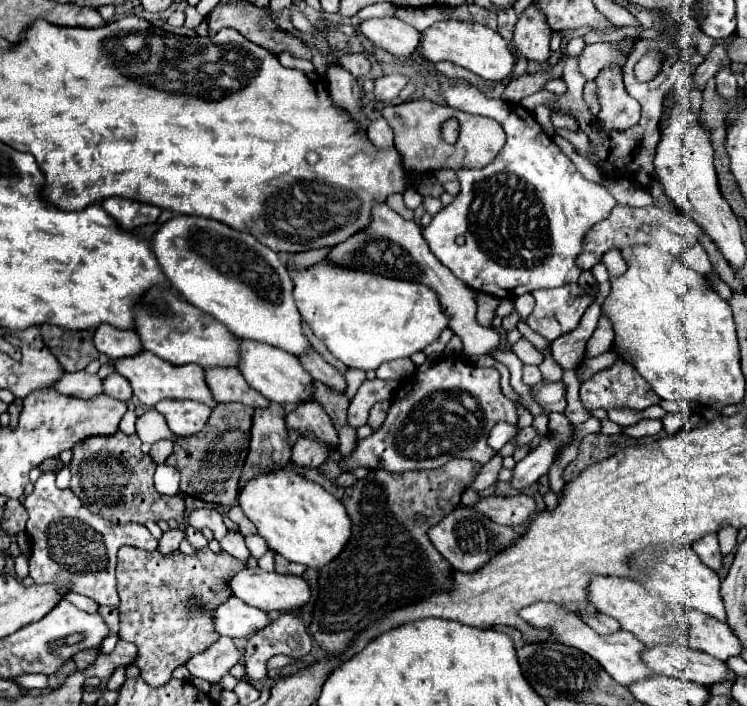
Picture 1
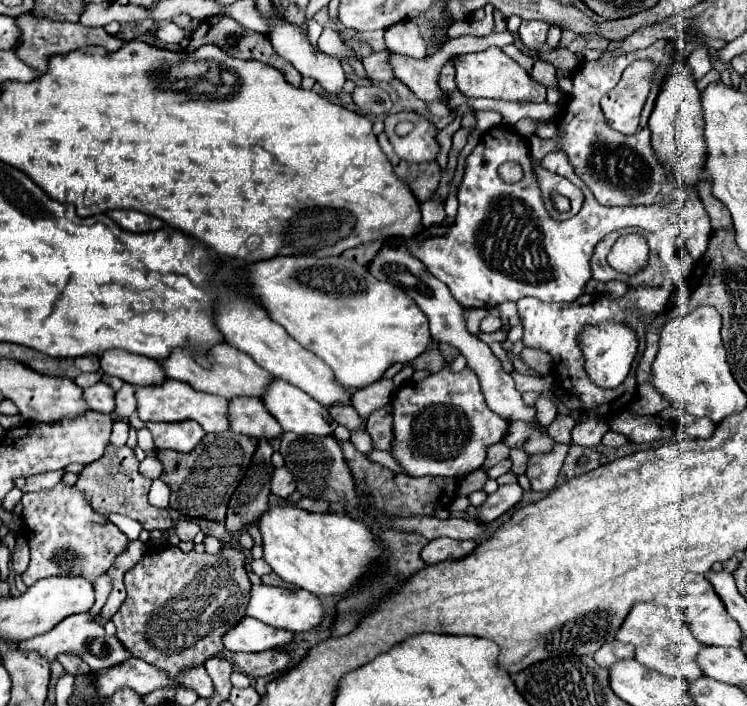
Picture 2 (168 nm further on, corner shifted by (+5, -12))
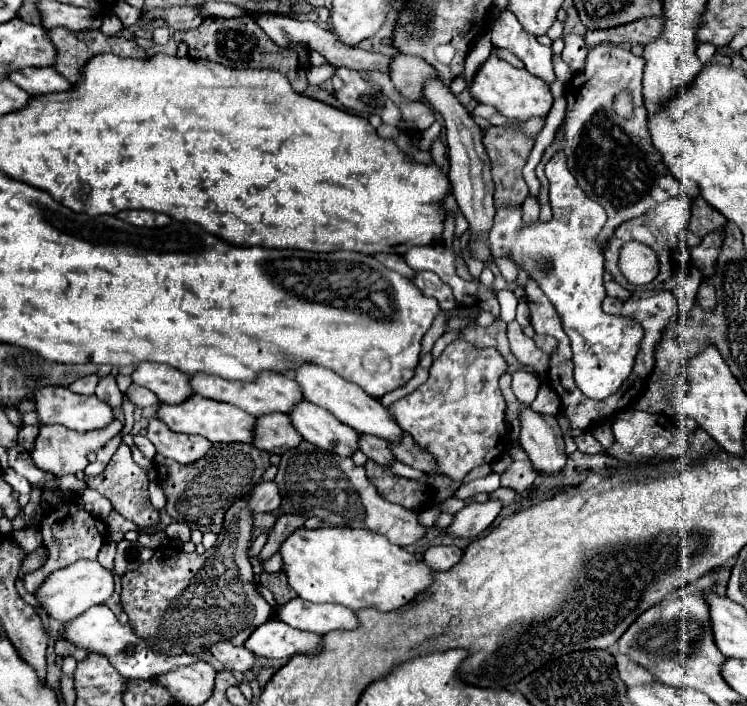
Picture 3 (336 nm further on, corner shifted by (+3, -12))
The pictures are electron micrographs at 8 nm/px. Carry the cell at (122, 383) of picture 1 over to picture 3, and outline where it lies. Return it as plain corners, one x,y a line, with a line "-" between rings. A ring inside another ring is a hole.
131,384
129,388
127,388
127,398
133,402
133,406
135,408
145,408
145,406
153,406
153,404
157,404
159,402
159,398
151,392
151,390
145,390
145,388
141,388
141,386
135,386
135,384

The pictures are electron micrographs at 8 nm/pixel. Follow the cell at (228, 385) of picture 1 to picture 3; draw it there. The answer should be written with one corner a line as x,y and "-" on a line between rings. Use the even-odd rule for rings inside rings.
273,412
273,414
255,418
253,446
261,448
261,450
281,454
289,448
295,448
301,440
303,438
291,426
289,416
285,416
281,412

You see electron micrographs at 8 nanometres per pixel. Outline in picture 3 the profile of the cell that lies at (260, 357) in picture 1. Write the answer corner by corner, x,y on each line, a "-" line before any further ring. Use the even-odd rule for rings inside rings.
305,398
293,404
289,418
293,420
293,428
317,448
335,452
339,456
351,456
351,452
357,450
357,430
341,424
331,416
331,412

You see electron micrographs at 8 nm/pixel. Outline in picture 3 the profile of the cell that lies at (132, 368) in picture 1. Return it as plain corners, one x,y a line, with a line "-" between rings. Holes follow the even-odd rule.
191,394
187,400
183,400
179,404
161,402
161,406
157,410
157,418
163,420
173,432
199,434
211,442
251,442
253,424
255,424
255,418
249,416
245,410
241,410
233,404
203,398
199,394

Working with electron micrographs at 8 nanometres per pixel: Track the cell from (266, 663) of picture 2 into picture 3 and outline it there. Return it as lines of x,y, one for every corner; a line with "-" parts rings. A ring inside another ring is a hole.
215,644
209,648
209,652
223,664
225,670
231,672
249,672
255,666
255,656
243,646
231,646
231,644

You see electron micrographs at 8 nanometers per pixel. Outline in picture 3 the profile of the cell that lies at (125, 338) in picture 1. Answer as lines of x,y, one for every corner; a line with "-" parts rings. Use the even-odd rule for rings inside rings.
141,362
135,366
131,380
137,386
149,388
157,394
161,402
167,404
179,404
181,400
185,400
185,396
193,394
189,386
189,376
177,372
177,368
169,368
167,364

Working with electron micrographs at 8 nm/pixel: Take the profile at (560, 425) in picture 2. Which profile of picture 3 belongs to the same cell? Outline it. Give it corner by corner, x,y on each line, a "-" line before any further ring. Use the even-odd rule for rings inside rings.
585,432
581,436
575,438
575,444
577,444
577,450
579,452
585,452
585,454
595,454
597,450
601,450
601,446
597,444
597,440
593,438
591,432

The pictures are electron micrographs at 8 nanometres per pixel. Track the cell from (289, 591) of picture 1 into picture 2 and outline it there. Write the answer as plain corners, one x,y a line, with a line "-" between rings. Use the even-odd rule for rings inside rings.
253,586
251,588
251,600
247,606
247,614
273,626
273,628
285,628
291,632
307,632
317,628
323,618
325,610
321,606
321,600
307,592
307,590
289,590
289,588
273,588
273,586

